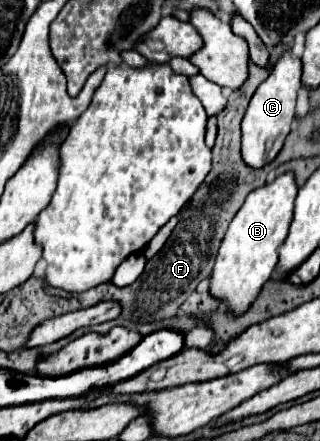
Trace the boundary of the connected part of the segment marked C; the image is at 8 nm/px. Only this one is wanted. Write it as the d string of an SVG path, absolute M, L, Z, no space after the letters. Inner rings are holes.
M284 50L278 62L272 66L268 78L254 92L246 116L242 120L242 156L244 162L252 168L262 168L272 162L280 152L284 138L290 132L290 124L294 120L296 110L296 92L302 86L302 62L294 58L290 50Z

